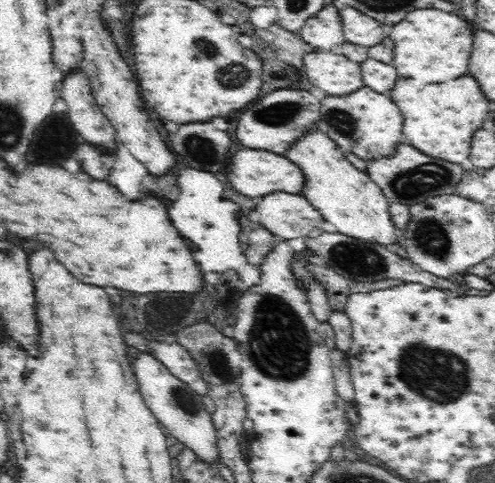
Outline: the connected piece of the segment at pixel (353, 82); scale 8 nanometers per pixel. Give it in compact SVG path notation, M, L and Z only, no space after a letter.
M340 51L307 52L302 57L306 78L320 94L342 96L364 86L360 65Z

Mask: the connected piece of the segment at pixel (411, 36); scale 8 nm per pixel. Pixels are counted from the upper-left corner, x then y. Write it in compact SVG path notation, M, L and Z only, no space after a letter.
M435 8L411 10L401 21L387 27L389 38L394 43L392 55L393 67L398 76L407 79L419 79L424 83L438 84L461 77L468 72L474 32L469 24L456 14Z

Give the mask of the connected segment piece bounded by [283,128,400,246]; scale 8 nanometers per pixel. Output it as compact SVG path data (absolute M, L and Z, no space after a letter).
M314 128L304 135L300 135L298 142L294 142L286 154L283 156L291 163L296 164L304 173L303 197L320 212L324 220L328 220L336 232L345 234L346 236L358 238L373 244L396 245L399 242L400 230L395 226L389 213L389 200L382 194L382 189L370 181L370 178L361 169L357 167L354 160L342 153L340 148L319 128Z

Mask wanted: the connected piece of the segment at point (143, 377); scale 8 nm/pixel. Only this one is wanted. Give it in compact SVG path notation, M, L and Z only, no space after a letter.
M139 350L138 354L130 357L129 360L138 381L142 399L166 430L182 442L187 450L194 451L202 461L212 466L216 461L220 461L211 414L204 409L201 396L190 389L188 384L174 376L152 353Z

